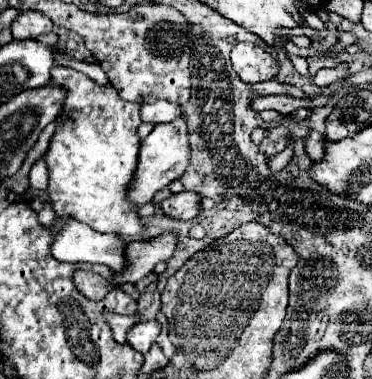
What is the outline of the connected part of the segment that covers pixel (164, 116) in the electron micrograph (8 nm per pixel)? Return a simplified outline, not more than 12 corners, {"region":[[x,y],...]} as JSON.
{"region":[[167,101],[143,103],[141,121],[169,123],[181,115]]}

